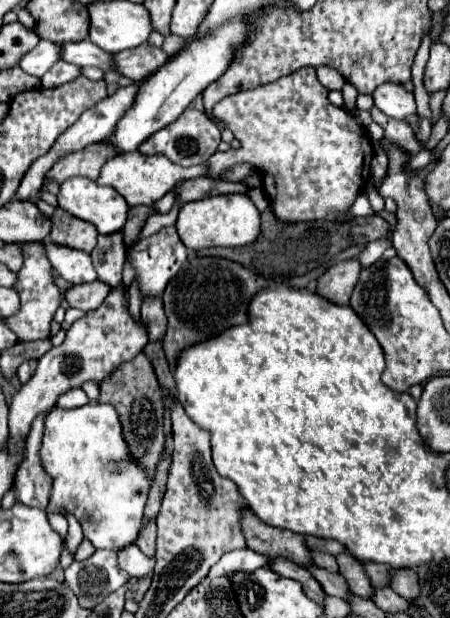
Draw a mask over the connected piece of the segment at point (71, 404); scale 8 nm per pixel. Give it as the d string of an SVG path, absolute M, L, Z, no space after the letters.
M69 390L69 394L63 394L57 402L57 406L61 408L79 408L85 404L89 404L89 398L83 390Z

